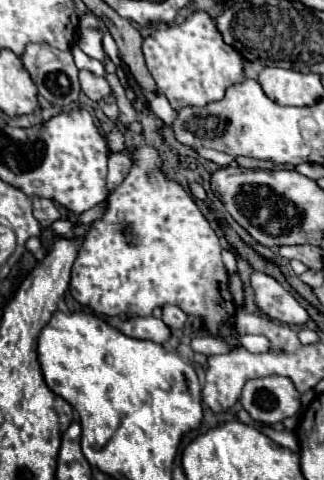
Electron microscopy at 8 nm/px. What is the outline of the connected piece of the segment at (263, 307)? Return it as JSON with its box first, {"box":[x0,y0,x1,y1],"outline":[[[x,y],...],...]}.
{"box":[250,273,308,327],"outline":[[[254,273],[250,275],[250,287],[254,291],[254,303],[260,313],[272,321],[280,321],[284,325],[302,327],[308,321],[306,309],[270,275]]]}

